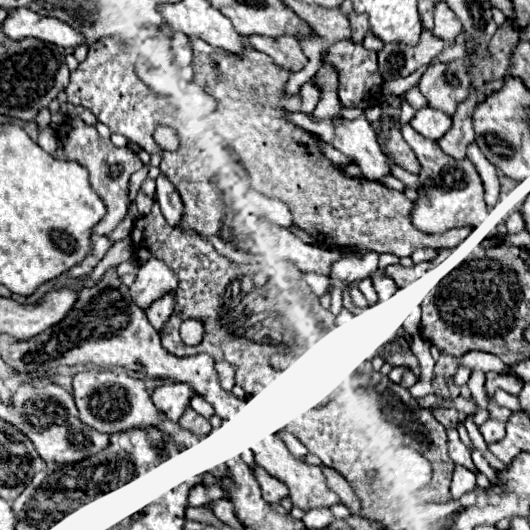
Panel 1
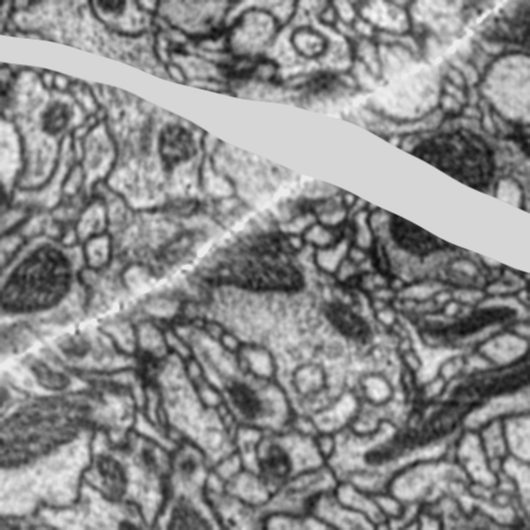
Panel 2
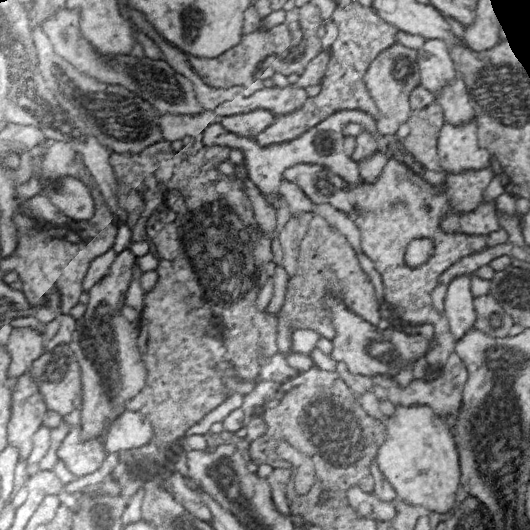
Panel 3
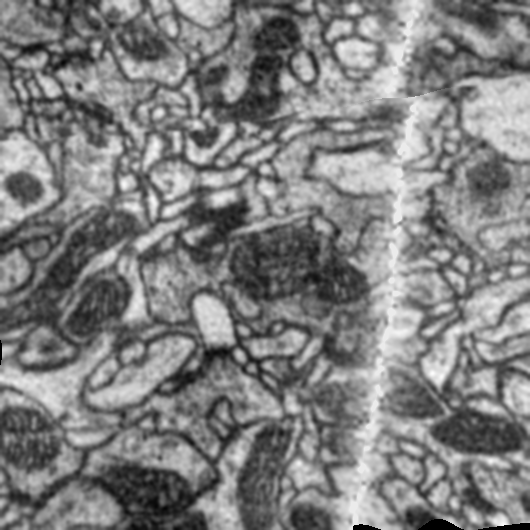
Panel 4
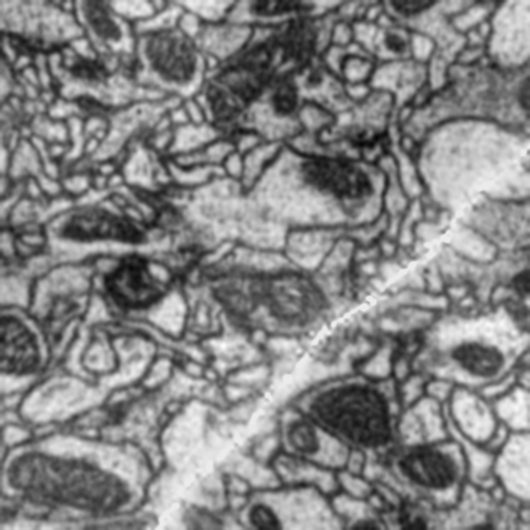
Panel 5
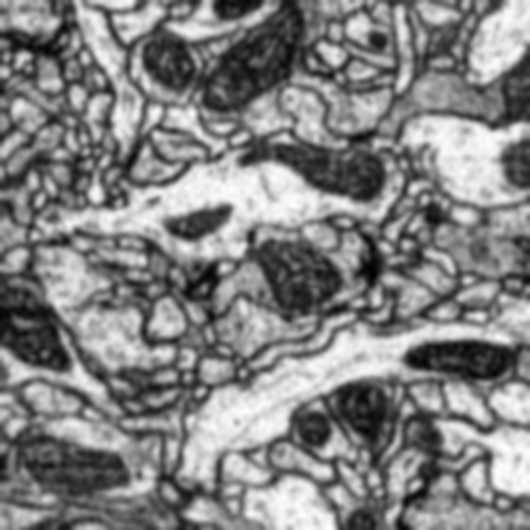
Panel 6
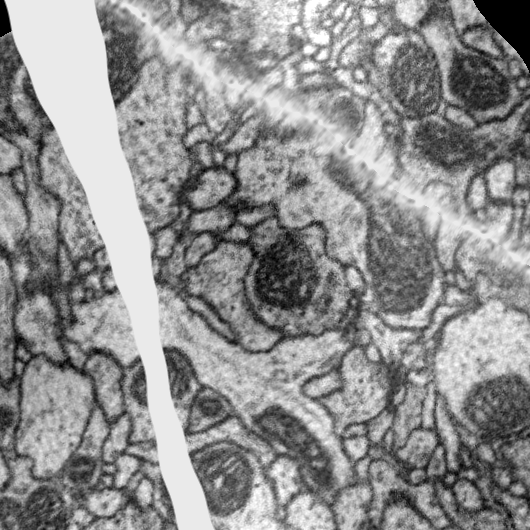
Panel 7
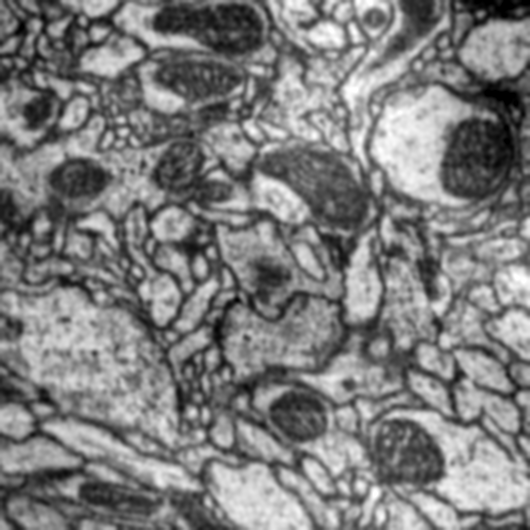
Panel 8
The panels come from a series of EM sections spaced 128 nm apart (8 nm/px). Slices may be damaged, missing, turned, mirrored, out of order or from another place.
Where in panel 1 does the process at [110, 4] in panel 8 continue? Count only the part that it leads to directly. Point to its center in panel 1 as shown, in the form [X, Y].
[198, 18]

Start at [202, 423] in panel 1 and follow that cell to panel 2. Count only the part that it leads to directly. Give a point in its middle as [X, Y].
[152, 346]

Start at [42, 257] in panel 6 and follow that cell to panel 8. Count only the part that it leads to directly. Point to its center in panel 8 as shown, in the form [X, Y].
[96, 363]

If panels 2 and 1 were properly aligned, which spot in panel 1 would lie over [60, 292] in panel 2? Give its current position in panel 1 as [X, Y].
[120, 329]

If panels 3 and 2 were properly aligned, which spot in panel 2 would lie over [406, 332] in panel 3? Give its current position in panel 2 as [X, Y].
[374, 68]

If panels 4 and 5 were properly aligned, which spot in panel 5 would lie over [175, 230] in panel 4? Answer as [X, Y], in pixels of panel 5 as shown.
[145, 239]

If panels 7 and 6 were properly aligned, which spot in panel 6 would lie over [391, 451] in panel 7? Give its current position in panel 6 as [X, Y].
[489, 286]

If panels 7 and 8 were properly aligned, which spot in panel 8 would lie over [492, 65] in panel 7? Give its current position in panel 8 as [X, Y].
[232, 2]

